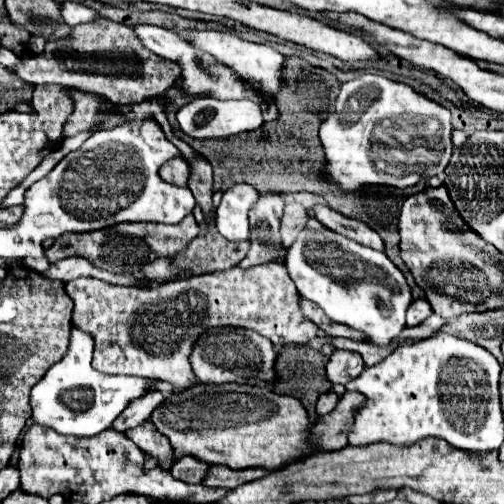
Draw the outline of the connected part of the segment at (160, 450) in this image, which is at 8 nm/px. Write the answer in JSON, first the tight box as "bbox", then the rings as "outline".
{"bbox":[125,421,173,471],"outline":[[[145,421],[143,425],[139,425],[139,427],[131,429],[131,431],[127,431],[125,435],[127,435],[135,445],[139,445],[141,451],[147,451],[147,455],[155,457],[155,459],[159,461],[159,467],[161,467],[161,469],[169,471],[169,467],[171,467],[171,463],[173,463],[173,449],[171,449],[169,441],[167,441],[163,435],[159,435],[149,421]]]}

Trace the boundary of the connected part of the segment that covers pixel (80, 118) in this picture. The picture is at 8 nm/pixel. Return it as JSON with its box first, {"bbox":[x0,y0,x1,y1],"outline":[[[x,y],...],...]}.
{"bbox":[65,91,107,137],"outline":[[[73,91],[71,97],[75,99],[75,111],[71,113],[71,117],[65,125],[65,137],[77,135],[81,131],[89,131],[91,125],[95,123],[95,117],[99,115],[99,111],[107,109],[107,101],[101,99],[99,95]]]}

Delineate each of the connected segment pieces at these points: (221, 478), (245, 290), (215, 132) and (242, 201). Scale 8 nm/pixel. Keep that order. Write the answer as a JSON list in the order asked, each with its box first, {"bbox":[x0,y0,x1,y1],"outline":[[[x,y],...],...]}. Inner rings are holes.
[{"bbox":[201,465,271,487],"outline":[[[211,465],[207,475],[203,477],[201,483],[207,483],[207,487],[239,487],[243,483],[261,479],[265,475],[269,475],[271,471],[263,471],[261,467],[251,467],[251,469],[243,469],[243,471],[233,471],[229,467],[221,467],[221,465]]]},{"bbox":[69,263,317,389],"outline":[[[265,263],[249,269],[231,267],[227,271],[215,271],[199,277],[189,277],[185,281],[177,281],[171,285],[155,285],[151,289],[137,287],[115,287],[99,279],[75,279],[69,283],[69,295],[75,303],[73,309],[73,325],[91,333],[95,339],[93,367],[101,373],[123,373],[123,375],[141,375],[155,377],[161,381],[173,383],[177,389],[191,387],[197,383],[195,373],[189,365],[189,353],[199,335],[203,335],[211,327],[245,327],[261,333],[271,339],[275,347],[289,343],[309,343],[317,335],[317,325],[311,323],[299,311],[299,291],[295,291],[295,283],[287,275],[285,265],[281,263]]]},{"bbox":[177,99,263,139],"outline":[[[195,99],[183,105],[177,113],[177,123],[181,131],[195,139],[219,139],[237,135],[241,131],[255,131],[263,125],[261,109],[253,101],[217,101],[217,99]],[[199,101],[199,103],[197,103]],[[199,109],[199,111],[197,111]]]},{"bbox":[215,184,259,241],"outline":[[[236,184],[223,193],[217,207],[215,227],[229,241],[245,241],[249,237],[249,207],[257,201],[259,193],[247,184]]]}]

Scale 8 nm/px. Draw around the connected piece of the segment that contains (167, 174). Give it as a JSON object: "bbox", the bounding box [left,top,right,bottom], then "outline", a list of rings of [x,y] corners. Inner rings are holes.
{"bbox":[159,157,189,185],"outline":[[[175,157],[175,159],[169,159],[167,163],[163,163],[163,167],[159,167],[159,175],[167,181],[167,183],[173,183],[173,185],[187,185],[187,179],[189,179],[189,163],[183,161],[181,157]]]}

